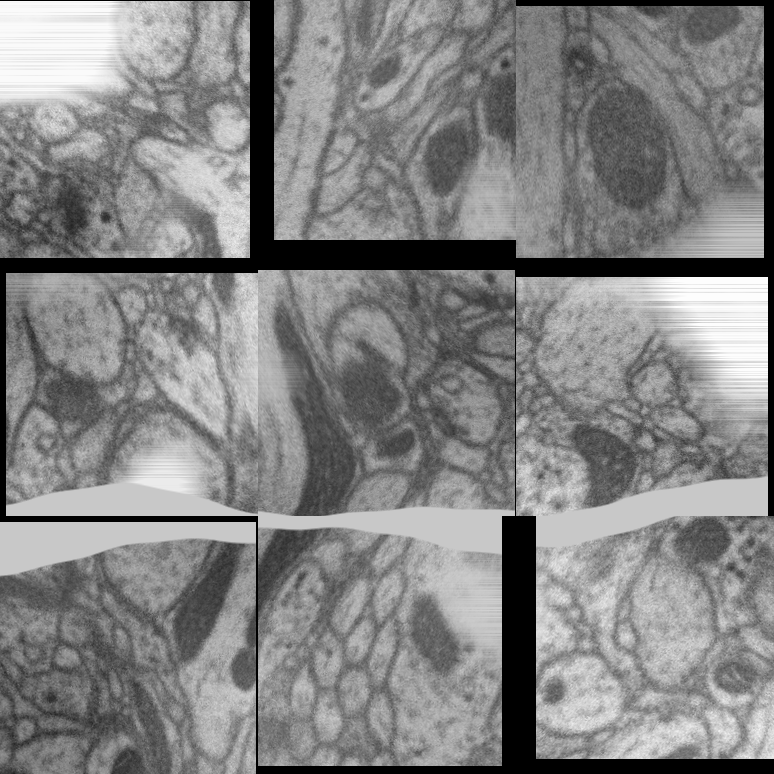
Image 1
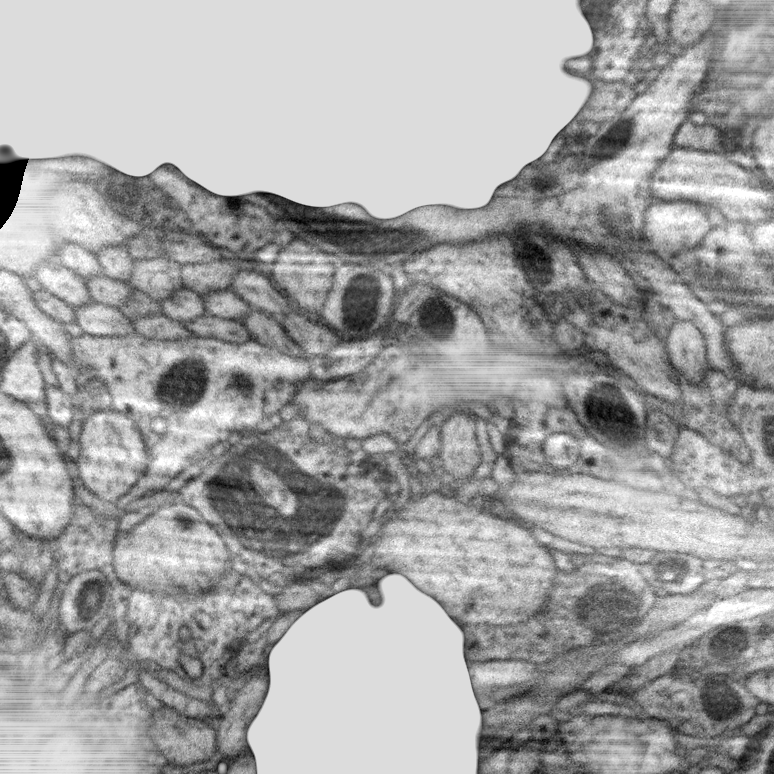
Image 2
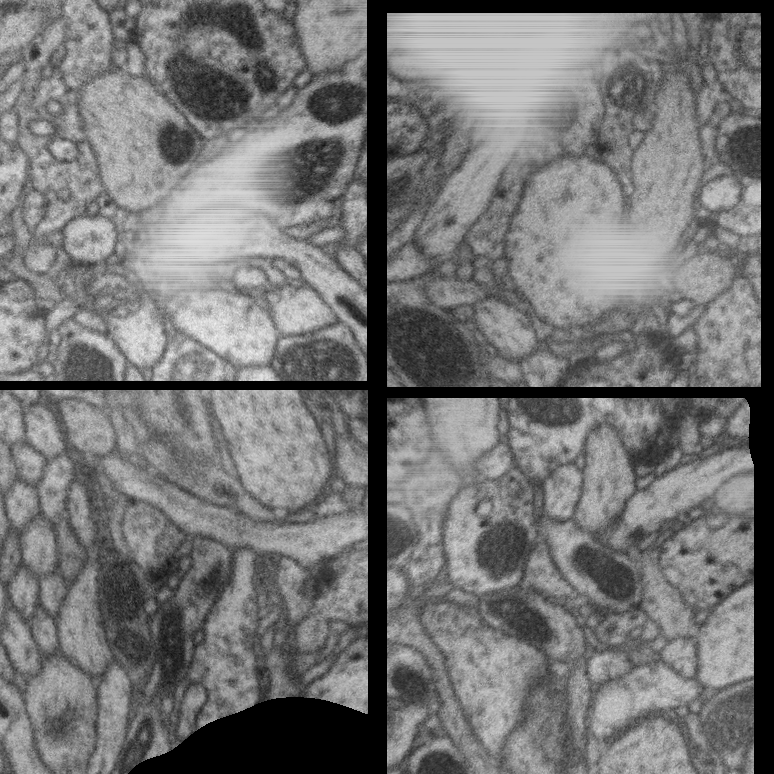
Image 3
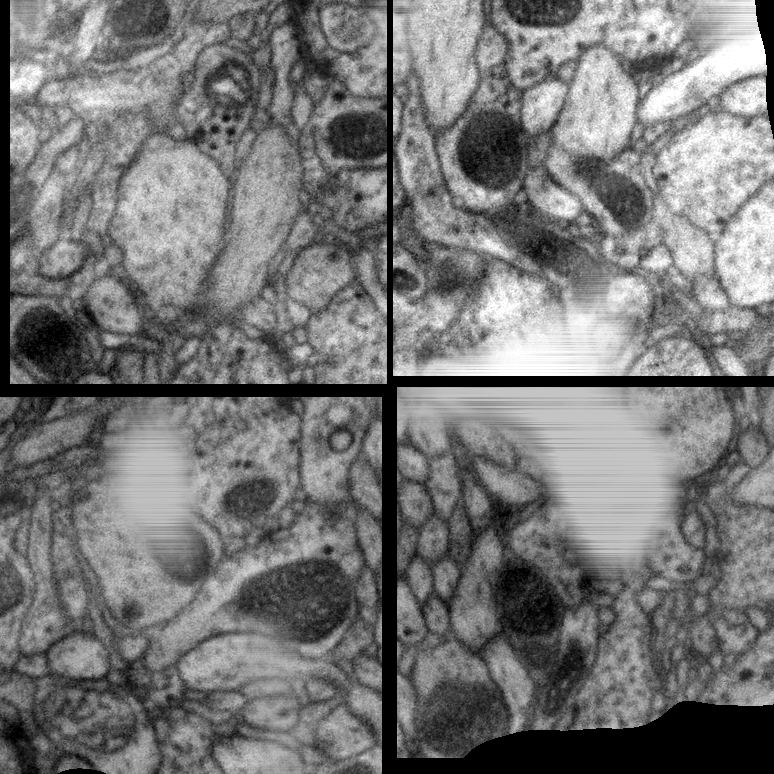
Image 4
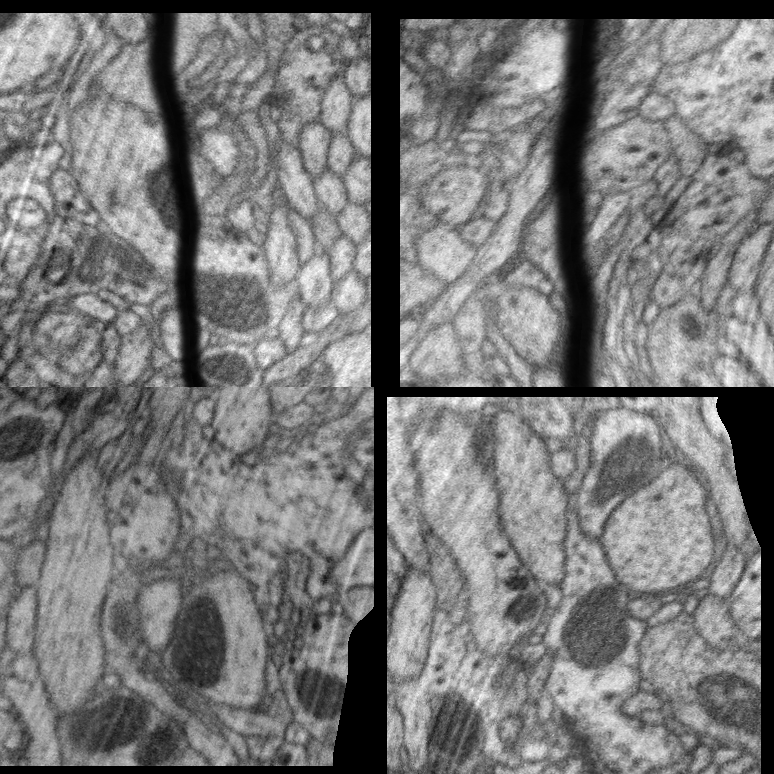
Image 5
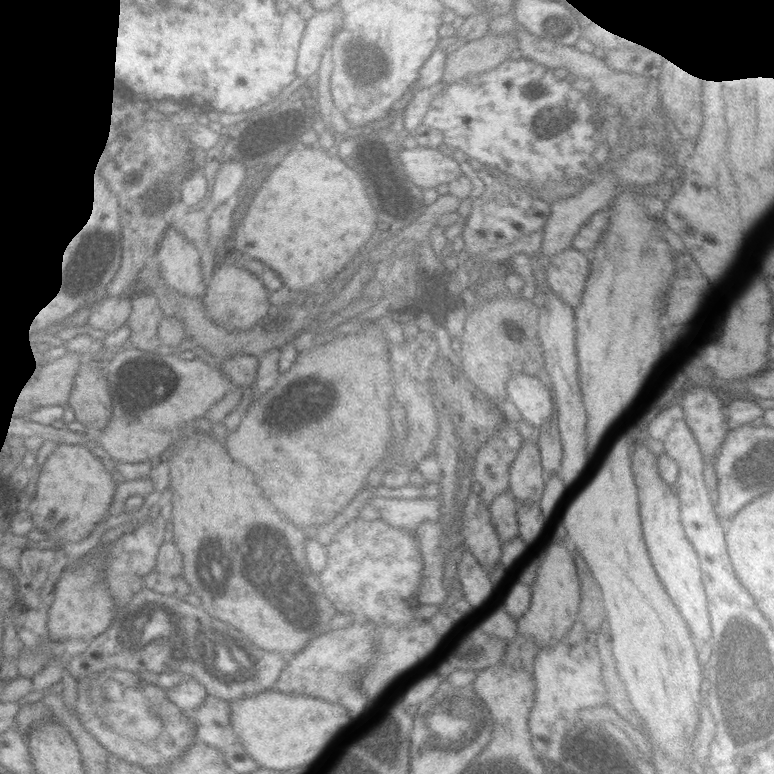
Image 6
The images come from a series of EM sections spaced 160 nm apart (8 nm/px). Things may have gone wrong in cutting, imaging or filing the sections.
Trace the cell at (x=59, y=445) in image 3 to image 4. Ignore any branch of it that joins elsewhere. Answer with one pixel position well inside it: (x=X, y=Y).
(x=428, y=433)

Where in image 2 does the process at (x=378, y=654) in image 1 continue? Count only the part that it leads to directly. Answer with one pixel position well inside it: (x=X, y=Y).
(x=223, y=329)

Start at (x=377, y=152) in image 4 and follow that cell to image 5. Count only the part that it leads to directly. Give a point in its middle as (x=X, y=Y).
(x=716, y=200)

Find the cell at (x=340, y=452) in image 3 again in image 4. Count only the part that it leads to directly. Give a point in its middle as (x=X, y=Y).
(x=752, y=447)

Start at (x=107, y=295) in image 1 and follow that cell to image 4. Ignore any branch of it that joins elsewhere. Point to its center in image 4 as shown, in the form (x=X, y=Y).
(x=772, y=243)

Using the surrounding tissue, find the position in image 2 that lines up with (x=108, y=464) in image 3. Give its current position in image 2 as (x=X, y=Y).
(x=267, y=237)

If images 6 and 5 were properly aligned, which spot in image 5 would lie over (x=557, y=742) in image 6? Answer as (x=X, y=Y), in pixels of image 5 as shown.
(x=421, y=740)

